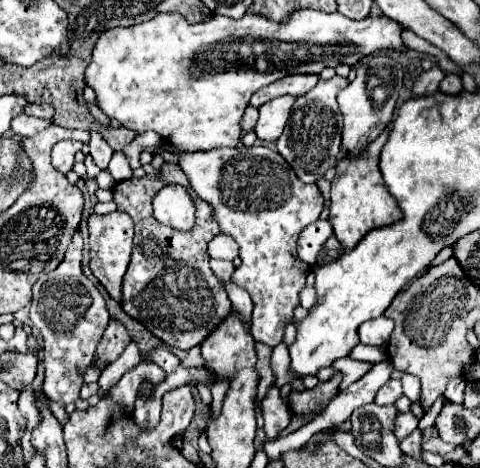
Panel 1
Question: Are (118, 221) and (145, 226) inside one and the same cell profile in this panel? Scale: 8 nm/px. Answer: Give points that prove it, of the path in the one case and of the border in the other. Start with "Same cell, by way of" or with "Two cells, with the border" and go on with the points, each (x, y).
Two cells, with the border (117, 209), (129, 214), (135, 224), (133, 252), (130, 265), (123, 279), (121, 303)

